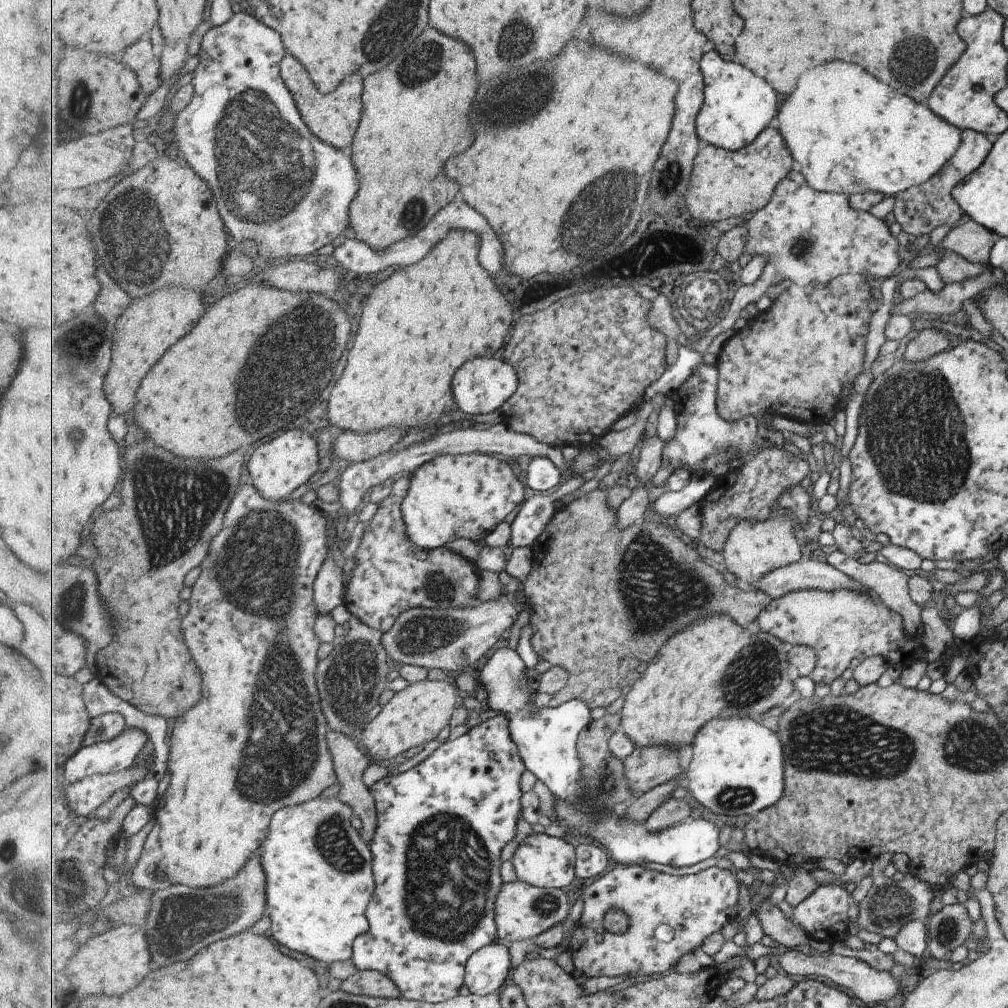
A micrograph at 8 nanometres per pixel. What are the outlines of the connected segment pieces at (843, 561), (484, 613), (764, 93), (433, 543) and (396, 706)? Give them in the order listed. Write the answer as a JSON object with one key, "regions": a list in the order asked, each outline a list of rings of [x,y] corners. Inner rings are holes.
{"regions":[[[[839,550],[832,552],[832,554],[826,558],[826,562],[828,562],[830,566],[834,566],[836,570],[844,572],[846,576],[854,578],[860,586],[866,586],[868,590],[872,590],[875,597],[879,599],[885,607],[900,614],[902,619],[902,630],[905,630],[906,634],[916,635],[917,633],[923,632],[924,625],[921,618],[922,609],[912,601],[912,598],[910,598],[908,592],[909,577],[906,576],[902,570],[892,568],[892,566],[886,564],[886,562],[873,561],[870,562],[870,564],[862,564],[862,562],[858,562],[858,560],[853,557],[848,557]]],[[[504,568],[499,576],[506,594],[496,600],[476,602],[468,608],[418,607],[402,613],[397,619],[396,627],[382,638],[382,644],[394,660],[396,669],[410,664],[428,669],[443,669],[454,676],[482,660],[500,642],[502,636],[508,636],[518,618],[524,612],[529,612],[525,584],[509,574],[507,568]]],[[[712,47],[702,61],[706,81],[706,104],[698,117],[697,129],[703,144],[739,151],[757,141],[757,138],[778,116],[778,92],[774,86],[754,74],[750,68],[726,60]]],[[[488,453],[439,455],[411,476],[411,489],[402,500],[403,513],[410,540],[423,549],[438,550],[462,539],[482,542],[528,500],[526,483],[514,468]]],[[[453,679],[439,682],[424,680],[412,684],[397,693],[390,703],[384,704],[385,708],[365,728],[361,745],[377,763],[398,761],[410,748],[428,745],[440,736],[440,732],[450,724],[452,716],[456,714],[462,696]]]]}

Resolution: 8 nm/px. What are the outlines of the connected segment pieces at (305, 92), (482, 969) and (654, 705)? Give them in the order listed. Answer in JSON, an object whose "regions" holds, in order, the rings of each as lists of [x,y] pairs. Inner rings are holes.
{"regions":[[[[290,52],[283,62],[282,74],[283,79],[297,99],[305,121],[309,123],[313,132],[318,134],[323,141],[330,142],[331,145],[341,146],[343,149],[352,147],[357,137],[356,132],[360,128],[362,112],[364,112],[364,102],[362,102],[364,78],[362,78],[362,74],[354,74],[354,76],[346,78],[338,90],[325,94],[313,81],[311,74],[308,74],[304,64],[296,56],[292,56]]],[[[490,944],[478,950],[468,962],[466,986],[471,993],[488,996],[500,991],[508,982],[514,960],[506,944]]],[[[716,614],[714,618],[696,622],[690,626],[690,630],[678,632],[668,644],[664,644],[658,657],[650,662],[650,669],[642,674],[642,678],[638,678],[633,694],[622,706],[621,730],[638,744],[638,748],[676,746],[681,752],[692,749],[698,734],[710,722],[735,717],[752,718],[784,704],[786,692],[790,696],[790,688],[795,684],[790,678],[788,654],[782,654],[787,645],[778,636],[762,632],[758,626],[753,629],[742,628],[730,614]]]]}

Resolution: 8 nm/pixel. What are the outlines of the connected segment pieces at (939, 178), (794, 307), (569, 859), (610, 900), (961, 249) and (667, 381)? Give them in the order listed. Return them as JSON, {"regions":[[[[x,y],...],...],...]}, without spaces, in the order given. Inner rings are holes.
{"regions":[[[[971,129],[962,131],[962,138],[956,154],[952,156],[942,170],[938,170],[938,174],[934,174],[928,182],[919,186],[911,186],[903,192],[895,195],[893,206],[893,214],[896,222],[902,227],[902,231],[913,234],[916,237],[928,234],[931,236],[932,231],[939,226],[948,225],[954,226],[958,220],[962,218],[963,210],[954,202],[951,196],[951,190],[958,182],[962,182],[964,178],[974,173],[978,166],[990,154],[993,144],[988,140],[986,134],[975,132]]],[[[846,274],[834,278],[824,285],[816,285],[810,294],[796,284],[787,288],[769,310],[758,313],[724,344],[718,358],[721,370],[718,406],[722,416],[735,421],[765,413],[810,422],[811,426],[828,423],[832,414],[840,410],[838,398],[842,388],[853,385],[862,374],[860,362],[864,364],[864,344],[872,320],[872,308],[876,310],[879,301],[876,290],[876,302],[872,304],[872,288],[868,286],[865,274]]],[[[532,834],[520,844],[513,857],[517,876],[522,881],[544,889],[566,889],[578,881],[578,850],[564,838],[554,838],[548,834]]],[[[619,865],[582,886],[583,915],[568,951],[575,967],[588,978],[631,975],[630,978],[638,979],[670,973],[691,953],[701,949],[712,934],[721,932],[738,916],[741,885],[746,886],[731,870],[718,866],[697,874],[672,876],[643,866]],[[614,904],[632,914],[636,926],[636,936],[632,936],[632,940],[626,940],[626,936],[614,936],[606,930],[604,918]]],[[[970,219],[952,228],[937,246],[940,246],[944,252],[960,254],[964,260],[972,264],[988,264],[990,250],[996,240],[998,236]]],[[[680,346],[679,359],[671,366],[666,366],[660,380],[656,380],[648,386],[643,401],[651,401],[657,393],[675,397],[679,388],[692,376],[695,370],[700,368],[703,360],[703,353],[694,352],[694,350],[685,346]]]]}

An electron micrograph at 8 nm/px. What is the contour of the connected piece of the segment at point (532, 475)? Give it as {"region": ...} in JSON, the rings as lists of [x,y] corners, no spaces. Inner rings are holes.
{"region":[[[532,457],[523,459],[527,471],[527,484],[534,490],[547,493],[559,487],[564,480],[563,470],[548,457]]]}

